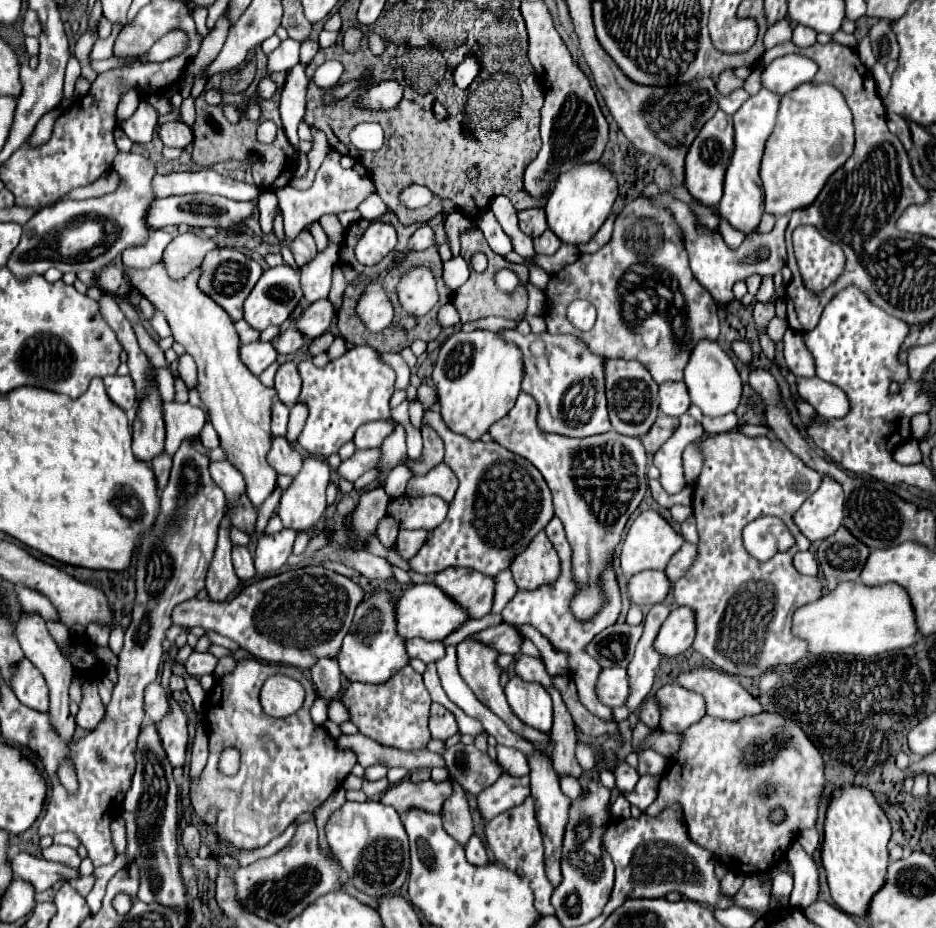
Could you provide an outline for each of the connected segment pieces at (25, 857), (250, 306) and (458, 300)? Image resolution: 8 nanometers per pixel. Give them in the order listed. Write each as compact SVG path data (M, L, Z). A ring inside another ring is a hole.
M20 852L12 858L12 870L14 878L30 880L36 888L36 892L44 892L52 888L56 882L66 882L70 878L78 878L80 870L78 868L66 868L66 864L58 862L48 862L44 858Z
M282 264L282 266L276 266L276 268L268 268L258 284L252 288L250 296L246 298L246 304L244 304L244 320L256 328L258 332L266 330L268 326L282 326L284 320L290 316L290 312L296 308L296 304L302 300L302 290L300 290L300 284L298 284L298 272L292 270L290 266Z
M486 252L488 256L488 268L482 272L482 274L470 274L468 282L464 286L460 286L456 292L454 292L454 298L452 298L452 304L454 308L458 310L460 314L460 320L462 322L470 322L470 320L478 320L478 318L484 318L484 316L500 316L500 318L506 318L506 320L522 320L524 314L526 314L526 304L528 304L528 292L526 292L526 282L528 282L528 268L522 266L522 264L512 264L508 260L504 260L502 256L494 254L494 252ZM502 266L510 266L518 278L520 278L520 286L512 292L512 294L506 294L506 292L500 292L492 280L494 272Z

